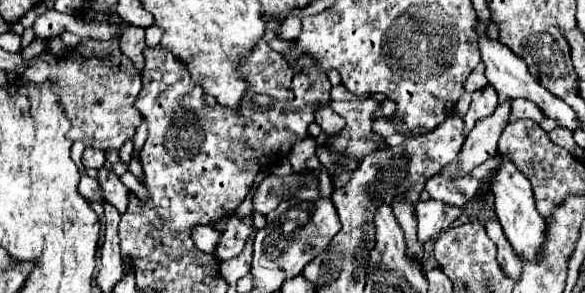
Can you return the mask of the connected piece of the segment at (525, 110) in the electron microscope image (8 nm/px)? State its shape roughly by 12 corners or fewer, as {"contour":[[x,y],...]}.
{"contour":[[514,100],[510,122],[518,118],[544,120],[542,110],[530,100]]}

